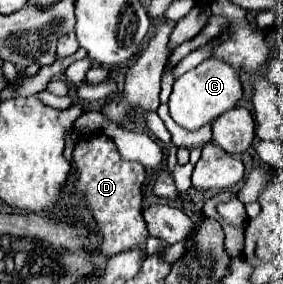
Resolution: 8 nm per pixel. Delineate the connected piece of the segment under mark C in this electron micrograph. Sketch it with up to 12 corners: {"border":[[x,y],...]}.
{"border":[[208,58],[176,78],[170,116],[210,124],[242,96],[238,72]]}

